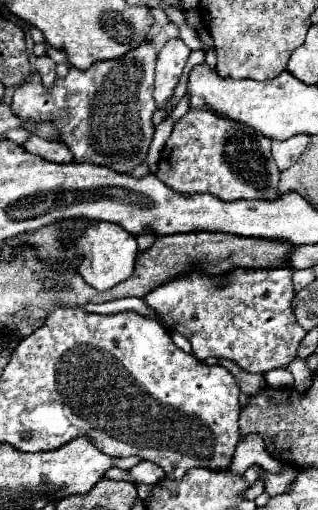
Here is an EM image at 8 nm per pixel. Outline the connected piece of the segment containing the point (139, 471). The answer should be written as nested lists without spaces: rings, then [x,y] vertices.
[[[140,461],[138,465],[134,465],[132,469],[118,469],[112,467],[104,473],[104,477],[112,477],[112,479],[122,479],[122,481],[130,481],[134,485],[144,483],[144,485],[152,485],[156,481],[160,481],[164,477],[164,469],[152,461]]]

